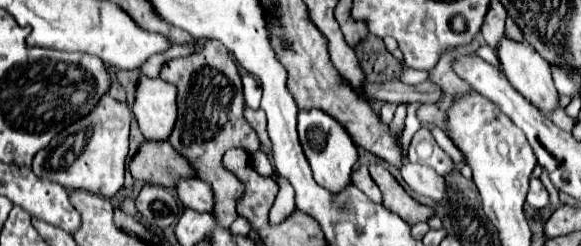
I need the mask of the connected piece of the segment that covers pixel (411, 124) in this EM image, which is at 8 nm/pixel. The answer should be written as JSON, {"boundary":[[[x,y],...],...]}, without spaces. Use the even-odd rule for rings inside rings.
{"boundary":[[[412,103],[407,107],[405,129],[400,136],[401,146],[405,155],[407,155],[408,153],[408,148],[413,135],[416,133],[417,130],[421,128],[420,122],[416,117],[416,111],[420,107],[420,105],[420,103]]]}

